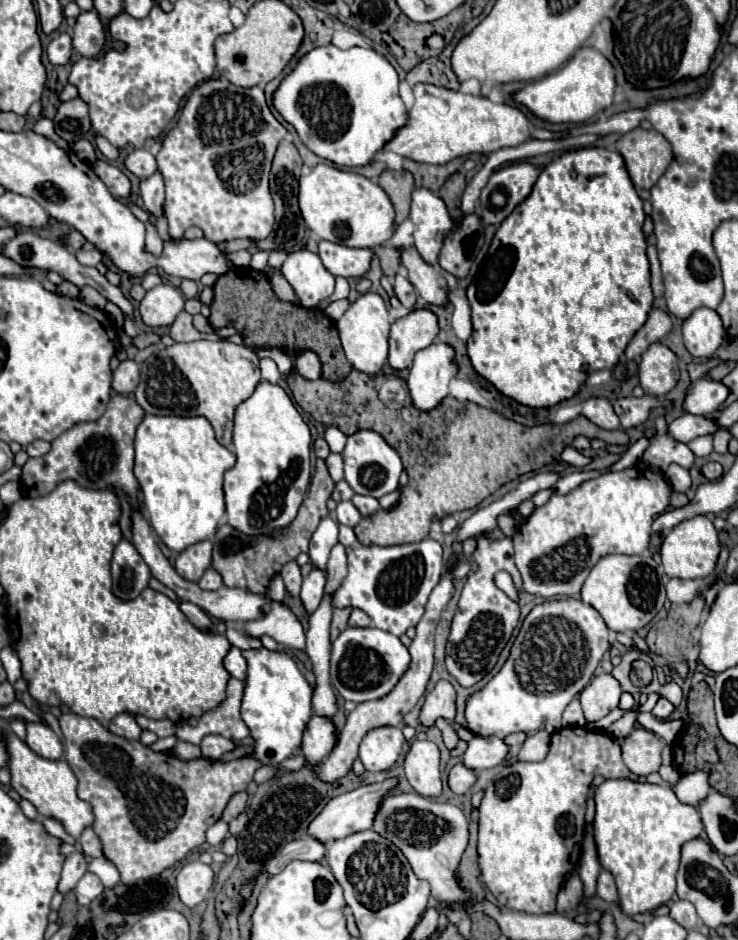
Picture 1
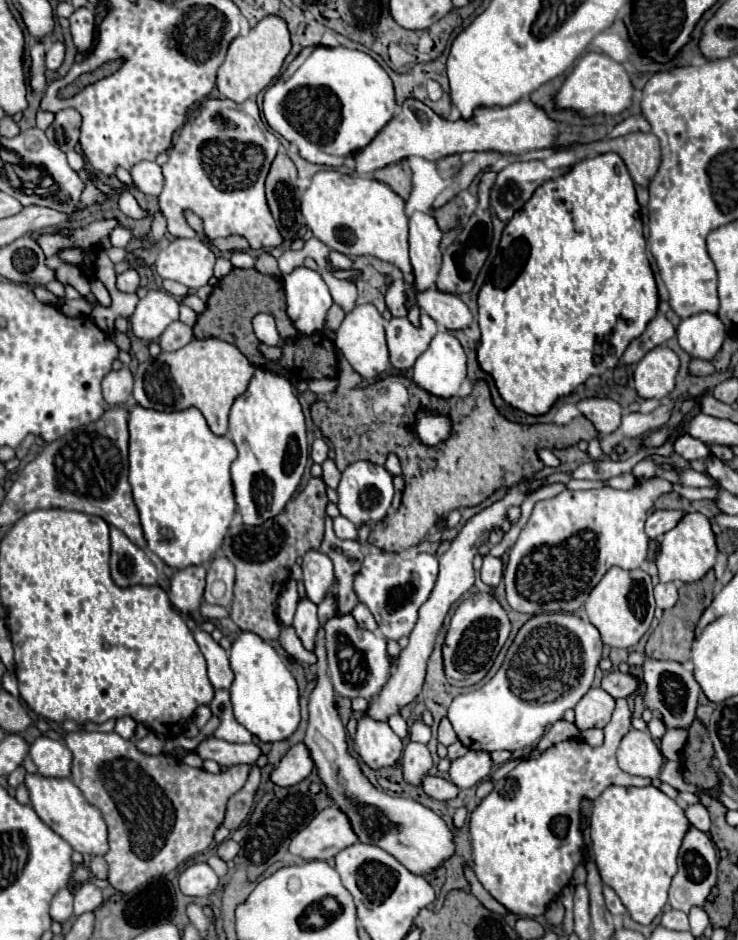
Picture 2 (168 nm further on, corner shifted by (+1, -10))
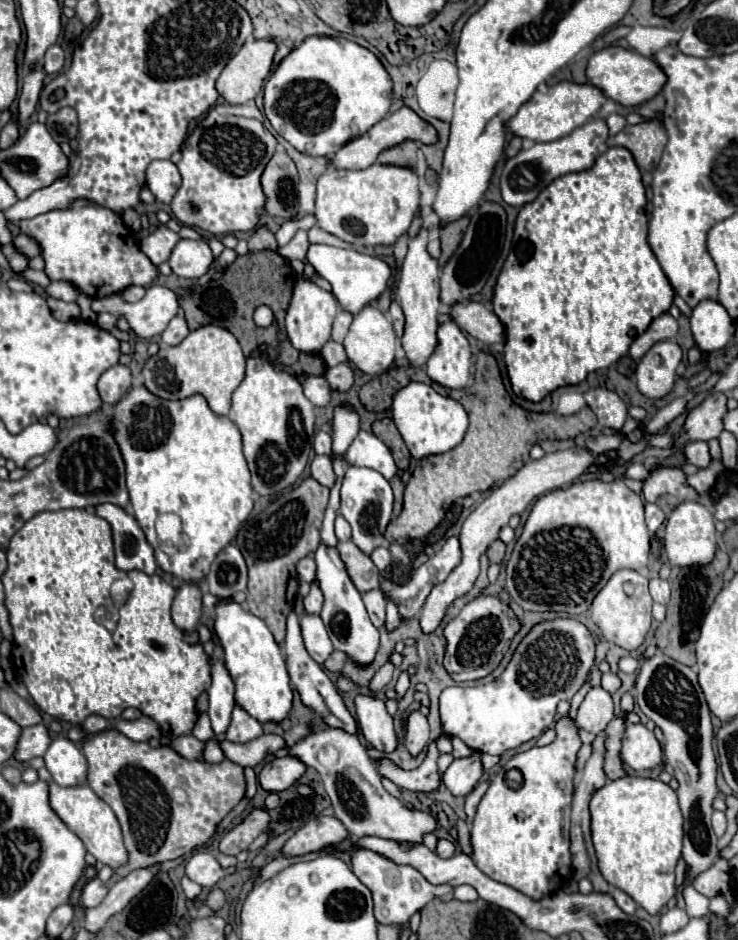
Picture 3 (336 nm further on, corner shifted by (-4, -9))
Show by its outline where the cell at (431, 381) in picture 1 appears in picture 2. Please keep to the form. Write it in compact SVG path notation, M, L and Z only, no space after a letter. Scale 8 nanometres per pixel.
M440 329L434 335L434 339L430 341L428 349L414 363L414 367L412 367L412 379L422 389L430 391L436 397L454 397L454 395L458 395L460 383L464 381L464 377L466 377L466 353L464 353L464 349L462 349L460 341L452 333Z

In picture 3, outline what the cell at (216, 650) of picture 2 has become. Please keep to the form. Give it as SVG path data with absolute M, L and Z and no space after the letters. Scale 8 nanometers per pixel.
M213 662L211 678L213 678L213 684L209 688L207 714L211 718L211 728L215 730L215 734L223 734L229 726L231 710L235 708L235 700L233 700L235 686L223 662Z

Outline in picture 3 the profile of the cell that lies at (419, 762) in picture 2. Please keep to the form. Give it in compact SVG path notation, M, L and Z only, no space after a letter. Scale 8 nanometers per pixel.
M413 712L407 718L405 728L405 746L411 756L419 756L429 744L429 724L421 712Z

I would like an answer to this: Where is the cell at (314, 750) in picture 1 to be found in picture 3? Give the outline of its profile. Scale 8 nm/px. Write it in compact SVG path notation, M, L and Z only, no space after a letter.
M295 756L275 758L269 764L265 764L265 768L261 770L259 784L267 792L281 792L281 790L287 790L289 786L293 786L305 774L305 770L307 770L307 766Z

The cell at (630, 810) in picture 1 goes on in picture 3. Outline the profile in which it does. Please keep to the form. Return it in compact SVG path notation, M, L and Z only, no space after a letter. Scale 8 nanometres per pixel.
M653 778L611 780L591 798L591 834L605 880L629 894L649 914L659 914L675 896L675 866L681 858L683 816L677 794Z

